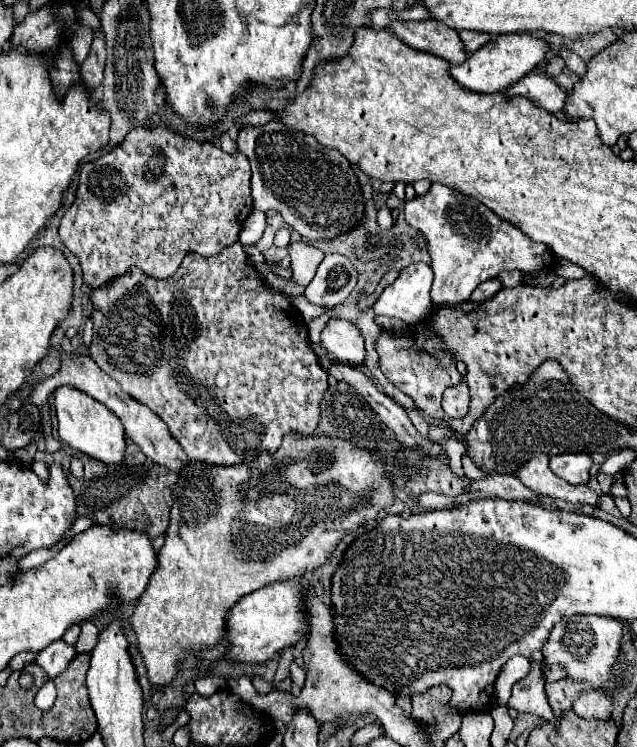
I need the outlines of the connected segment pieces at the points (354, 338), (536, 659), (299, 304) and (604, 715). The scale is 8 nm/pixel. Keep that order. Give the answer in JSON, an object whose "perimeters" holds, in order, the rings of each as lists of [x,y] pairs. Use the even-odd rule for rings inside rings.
{"perimeters":[[[[329,319],[321,333],[321,347],[325,347],[331,355],[349,365],[361,365],[365,359],[363,335],[349,321]]],[[[533,653],[531,661],[533,661],[533,669],[531,673],[521,679],[519,683],[513,685],[513,693],[509,699],[509,709],[515,709],[517,713],[533,713],[537,717],[543,717],[545,721],[549,721],[553,727],[557,727],[557,719],[551,711],[547,693],[545,693],[545,679],[541,677],[541,653]]],[[[290,296],[290,301],[292,305],[301,313],[303,321],[306,323],[311,319],[324,314],[327,311],[327,308],[325,307],[311,305],[311,303],[309,303],[304,296]]],[[[583,691],[579,699],[573,703],[573,711],[575,715],[581,715],[583,719],[595,719],[595,721],[613,719],[611,699],[597,691]]]]}

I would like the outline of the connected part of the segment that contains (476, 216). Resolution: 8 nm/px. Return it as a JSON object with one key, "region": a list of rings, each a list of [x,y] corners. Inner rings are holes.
{"region":[[[433,183],[425,195],[407,201],[405,219],[427,237],[433,259],[431,267],[435,271],[431,289],[433,307],[457,307],[457,303],[469,301],[477,285],[495,279],[501,271],[539,271],[553,263],[553,255],[545,245],[529,239],[519,227],[513,227],[513,223],[489,211],[489,207],[477,203],[475,197],[461,195],[461,191],[453,191],[441,183]]]}

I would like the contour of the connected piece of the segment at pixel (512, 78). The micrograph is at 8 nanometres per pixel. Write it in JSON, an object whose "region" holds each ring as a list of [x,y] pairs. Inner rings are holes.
{"region":[[[511,33],[511,35],[499,35],[491,43],[483,45],[475,53],[471,53],[461,65],[451,67],[451,77],[457,85],[463,89],[469,89],[473,93],[503,93],[507,87],[517,83],[521,77],[531,73],[539,61],[545,59],[545,53],[549,51],[547,43],[529,33]]]}

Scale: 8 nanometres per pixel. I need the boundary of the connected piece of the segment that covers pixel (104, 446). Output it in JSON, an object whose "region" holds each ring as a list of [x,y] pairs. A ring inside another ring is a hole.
{"region":[[[73,387],[55,389],[55,414],[59,421],[59,437],[75,451],[81,451],[89,457],[95,457],[105,463],[117,463],[125,455],[125,431],[121,421],[113,411],[109,411],[97,399],[77,391]]]}

